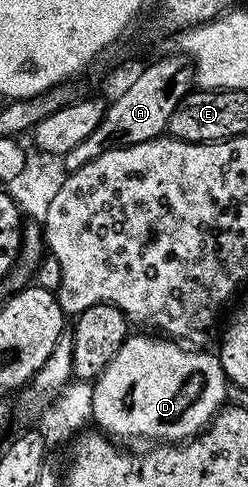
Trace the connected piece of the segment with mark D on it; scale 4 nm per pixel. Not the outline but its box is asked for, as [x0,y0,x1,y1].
[92,332,227,444]

